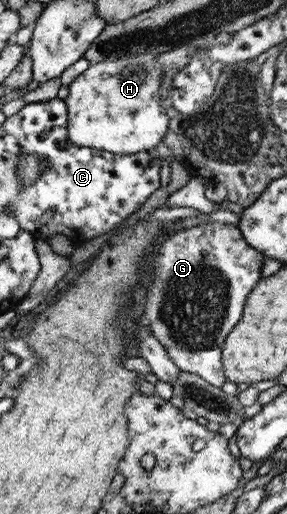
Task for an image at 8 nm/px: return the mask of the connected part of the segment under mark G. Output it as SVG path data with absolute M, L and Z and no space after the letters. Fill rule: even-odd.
M208 222L178 231L160 243L154 254L149 254L147 263L154 282L150 282L146 290L146 325L180 371L196 374L208 384L222 388L227 381L222 371L222 347L228 333L242 318L246 297L262 280L260 268L265 257L246 242L237 225L222 222Z

